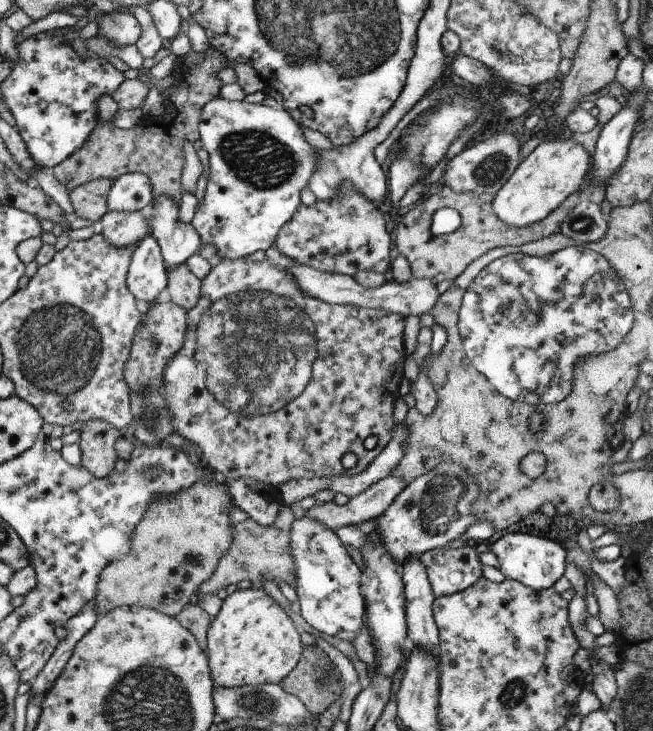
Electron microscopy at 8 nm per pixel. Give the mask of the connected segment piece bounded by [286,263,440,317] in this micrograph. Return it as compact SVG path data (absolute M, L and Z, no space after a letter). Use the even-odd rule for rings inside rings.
M299 263L294 264L292 268L286 268L286 272L290 272L290 276L294 276L294 282L306 296L312 296L326 304L382 308L386 312L400 314L404 317L412 315L420 317L422 314L430 312L440 296L438 288L430 280L414 277L409 282L398 283L392 280L386 281L386 284L382 284L380 288L364 288L351 276L327 273Z

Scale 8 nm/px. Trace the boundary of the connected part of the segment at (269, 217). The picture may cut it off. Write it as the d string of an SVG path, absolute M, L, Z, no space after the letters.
M219 96L203 106L198 130L203 149L208 152L210 168L205 195L196 207L194 217L191 221L192 226L194 226L196 232L200 235L202 244L210 244L216 248L216 259L240 260L241 258L250 256L250 254L254 254L258 250L267 251L274 245L280 228L294 216L294 212L298 212L298 206L303 204L300 199L300 192L308 186L310 176L316 172L316 149L304 140L304 132L300 130L299 124L279 105L269 107L262 103L253 104L245 101L231 101Z

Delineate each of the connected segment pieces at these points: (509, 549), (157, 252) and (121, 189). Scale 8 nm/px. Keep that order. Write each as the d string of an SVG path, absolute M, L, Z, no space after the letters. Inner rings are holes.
M503 532L493 538L489 545L498 558L498 569L506 579L522 582L537 591L553 587L567 567L566 549L553 539L528 533Z
M151 234L146 235L133 254L128 287L140 306L151 305L166 296L168 270L161 248Z
M126 173L115 179L109 192L109 210L134 212L153 202L152 182L146 174Z

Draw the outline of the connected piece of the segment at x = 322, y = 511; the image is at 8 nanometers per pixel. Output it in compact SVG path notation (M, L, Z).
M386 476L364 492L351 497L345 505L338 505L333 500L319 503L306 510L302 518L308 516L333 531L342 526L359 525L363 521L375 520L382 512L386 512L386 508L406 485L400 478Z

